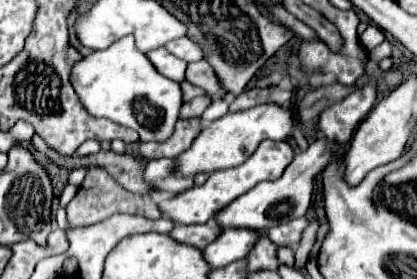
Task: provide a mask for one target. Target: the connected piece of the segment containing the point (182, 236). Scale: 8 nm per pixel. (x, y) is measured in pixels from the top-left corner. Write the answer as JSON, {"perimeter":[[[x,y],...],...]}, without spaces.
{"perimeter":[[[209,219],[203,225],[177,225],[175,229],[171,229],[169,237],[173,237],[179,243],[197,247],[197,249],[205,249],[205,245],[209,245],[209,241],[213,241],[213,237],[219,235],[221,229],[217,229],[217,223],[213,219]]]}

